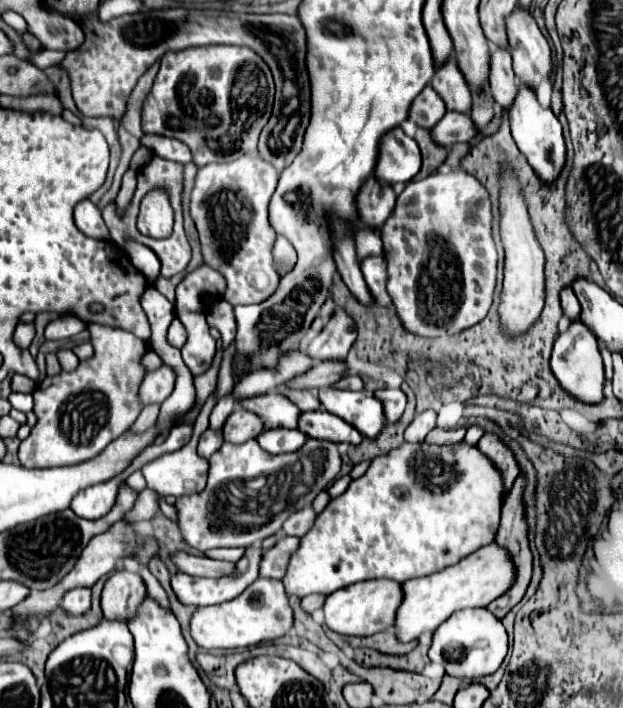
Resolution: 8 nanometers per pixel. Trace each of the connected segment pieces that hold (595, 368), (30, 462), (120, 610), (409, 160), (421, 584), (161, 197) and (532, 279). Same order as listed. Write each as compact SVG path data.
M571 322L571 326L563 334L557 336L553 354L551 354L551 372L557 378L561 390L565 390L573 400L581 400L585 404L601 402L603 386L605 386L603 360L599 354L597 338L585 324Z
M89 324L95 354L89 360L79 362L73 372L59 372L55 376L47 376L33 392L37 414L37 424L33 426L29 438L25 438L19 446L19 460L25 468L57 468L57 466L73 466L85 460L95 458L105 450L109 442L119 438L139 416L141 404L137 400L137 388L145 376L145 368L141 368L139 360L147 350L147 344L131 332L121 328L111 328L103 324Z
M125 568L115 570L111 578L107 578L101 594L101 608L105 618L127 622L145 598L145 592L147 588L139 574Z
M401 128L391 130L381 140L381 156L377 160L375 178L383 184L409 182L421 168L419 146L413 138L405 136Z
M495 544L479 548L453 566L425 578L403 582L403 602L395 616L395 636L401 644L417 640L423 632L435 632L453 612L463 608L485 608L513 584L513 566L509 554Z
M153 190L142 199L136 226L145 236L157 239L171 236L173 210L163 190Z
M505 174L501 182L501 240L505 246L505 280L501 292L501 320L507 334L523 334L539 316L545 300L545 280L543 280L543 250L533 234L525 202L521 198L521 188L513 174Z

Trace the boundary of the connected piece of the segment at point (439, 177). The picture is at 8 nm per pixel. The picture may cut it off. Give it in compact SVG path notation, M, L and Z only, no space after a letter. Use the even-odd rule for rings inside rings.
M463 170L437 172L425 180L411 180L397 196L397 204L385 226L381 226L383 256L387 260L387 290L403 326L419 336L457 334L481 322L493 302L497 248L491 236L491 200L489 192L475 176Z

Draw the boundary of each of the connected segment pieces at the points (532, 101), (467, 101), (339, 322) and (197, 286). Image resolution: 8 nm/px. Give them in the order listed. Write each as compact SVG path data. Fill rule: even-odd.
M517 82L515 100L509 106L509 124L511 124L511 134L517 148L533 166L533 170L539 174L539 178L543 182L553 182L553 178L559 176L563 160L565 160L565 140L561 134L561 124L551 108L545 108L539 104L535 90L527 88L523 82Z
M453 56L437 66L431 86L443 98L447 110L461 110L461 112L471 110L471 88Z
M339 310L331 316L323 332L309 344L307 356L313 362L325 362L325 360L343 362L355 338L357 338L357 332L355 332L353 320L343 310Z
M201 266L197 268L195 272L187 274L181 284L177 286L177 302L175 302L175 312L177 312L177 318L181 320L181 324L185 326L187 330L187 342L183 344L181 348L181 356L183 356L183 362L187 364L187 368L191 370L191 374L203 374L207 370L207 366L213 362L213 356L215 356L215 340L211 338L209 334L209 326L205 322L205 306L201 302L203 294L213 294L217 298L223 296L223 290L225 290L225 282L221 278L221 274L217 274L215 270L211 270L209 266Z

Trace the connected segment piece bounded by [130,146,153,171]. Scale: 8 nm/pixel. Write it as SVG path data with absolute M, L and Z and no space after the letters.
M140 146L140 148L135 152L132 157L130 167L133 170L138 171L141 166L148 163L152 158L152 151L144 146Z

